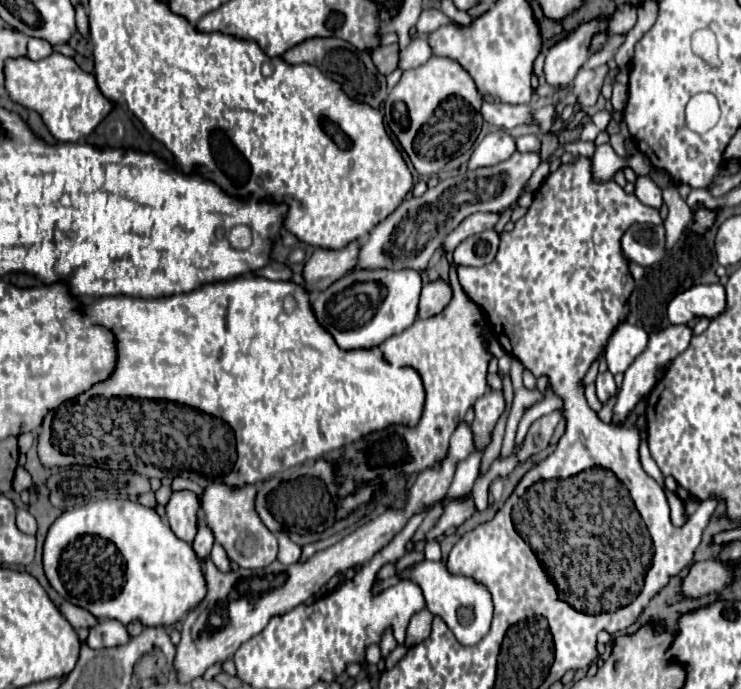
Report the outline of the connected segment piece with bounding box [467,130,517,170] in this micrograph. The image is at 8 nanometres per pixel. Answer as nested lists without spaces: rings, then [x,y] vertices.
[[[497,130],[497,132],[487,134],[481,140],[481,144],[473,150],[467,166],[471,170],[483,168],[483,166],[495,166],[495,164],[507,160],[515,150],[517,150],[515,148],[515,140],[507,132]]]

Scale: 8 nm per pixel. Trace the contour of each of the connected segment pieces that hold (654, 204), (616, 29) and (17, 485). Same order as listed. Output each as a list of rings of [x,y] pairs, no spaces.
[[[639,176],[639,178],[637,178],[635,196],[637,196],[643,204],[647,204],[647,206],[651,206],[651,208],[657,208],[657,210],[659,210],[661,204],[663,204],[661,188],[659,188],[649,176]]]
[[[623,4],[609,18],[609,34],[627,34],[637,24],[637,8],[631,4]]]
[[[18,466],[13,479],[13,489],[16,492],[21,493],[24,490],[28,490],[32,485],[31,475],[25,470],[25,468]]]

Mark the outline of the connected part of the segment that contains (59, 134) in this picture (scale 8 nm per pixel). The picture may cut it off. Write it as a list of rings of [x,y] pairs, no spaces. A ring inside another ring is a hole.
[[[53,52],[51,56],[37,62],[29,58],[7,60],[3,72],[5,90],[9,92],[11,100],[35,110],[59,142],[79,142],[87,138],[111,112],[111,102],[99,92],[95,76],[83,72],[73,58],[67,58],[59,52]]]

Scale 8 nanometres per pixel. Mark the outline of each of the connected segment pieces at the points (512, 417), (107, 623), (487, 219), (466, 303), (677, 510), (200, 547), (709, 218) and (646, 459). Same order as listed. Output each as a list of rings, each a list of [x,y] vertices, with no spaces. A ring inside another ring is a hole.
[[[513,358],[513,364],[511,364],[511,380],[513,380],[513,388],[515,388],[515,400],[511,404],[511,414],[507,418],[507,430],[505,430],[505,438],[503,438],[503,448],[501,448],[501,458],[507,458],[511,456],[511,450],[513,450],[513,442],[515,442],[515,432],[517,432],[517,424],[523,416],[523,412],[537,404],[541,400],[541,394],[537,390],[527,390],[523,386],[523,380],[521,380],[521,372],[523,372],[523,366],[517,358]]]
[[[101,620],[95,628],[89,630],[87,646],[97,650],[97,648],[109,648],[109,646],[121,646],[131,640],[127,626],[119,624],[117,620]]]
[[[477,212],[471,214],[469,218],[465,218],[445,240],[443,240],[443,252],[453,252],[465,238],[469,238],[471,234],[479,234],[487,228],[493,228],[499,220],[499,214],[485,214],[485,212]]]
[[[450,265],[449,278],[453,300],[441,314],[427,320],[415,320],[405,332],[387,338],[379,346],[383,360],[395,366],[415,368],[415,372],[421,376],[425,386],[423,416],[417,426],[393,424],[391,428],[363,436],[363,440],[357,440],[355,444],[329,452],[327,458],[335,466],[333,482],[339,484],[339,500],[355,494],[363,484],[379,480],[377,492],[371,498],[371,502],[375,502],[387,490],[391,480],[433,468],[439,460],[443,460],[443,456],[447,456],[449,438],[463,422],[465,412],[487,392],[485,376],[491,356],[487,326],[481,328],[481,308],[471,302],[459,286],[455,265]]]
[[[667,490],[667,500],[669,500],[669,506],[671,506],[671,522],[675,526],[683,526],[683,522],[685,522],[683,502],[673,492],[669,492],[669,490]]]
[[[199,520],[199,530],[197,530],[197,536],[193,542],[193,550],[195,550],[197,558],[203,562],[205,558],[209,558],[211,548],[213,548],[213,534],[207,528],[207,524],[203,520]]]
[[[701,208],[701,210],[695,212],[693,220],[695,220],[695,222],[693,222],[693,230],[699,232],[699,234],[703,234],[703,232],[707,232],[707,228],[713,224],[713,220],[715,220],[715,212],[713,212],[713,210],[705,210],[705,208]]]
[[[641,444],[639,456],[641,456],[641,466],[643,466],[643,470],[645,470],[649,476],[653,476],[653,478],[663,486],[663,476],[661,476],[661,472],[659,472],[655,460],[651,458],[651,454],[649,454],[649,450],[647,450],[647,444],[645,444],[645,448],[643,448],[643,444]]]

